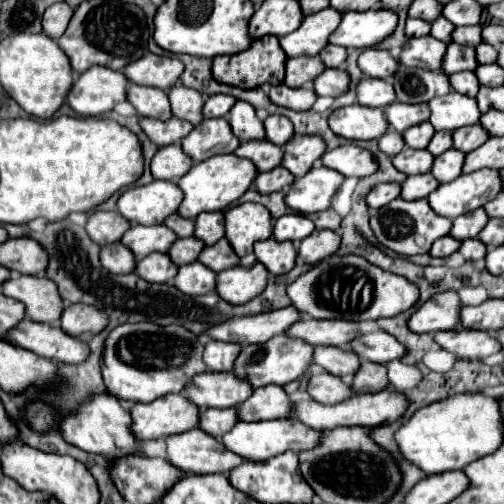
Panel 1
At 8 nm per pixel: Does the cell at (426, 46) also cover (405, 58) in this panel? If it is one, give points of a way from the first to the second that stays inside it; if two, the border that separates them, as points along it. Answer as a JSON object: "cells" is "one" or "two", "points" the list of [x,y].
{"cells":"one","points":[[415,52]]}

